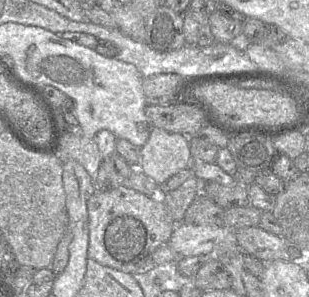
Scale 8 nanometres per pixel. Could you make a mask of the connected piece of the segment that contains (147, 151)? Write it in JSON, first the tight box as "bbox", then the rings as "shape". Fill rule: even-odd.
{"bbox":[136,127,192,185],"shape":[[[152,127],[136,167],[161,185],[181,170],[191,168],[192,160],[189,137]]]}

